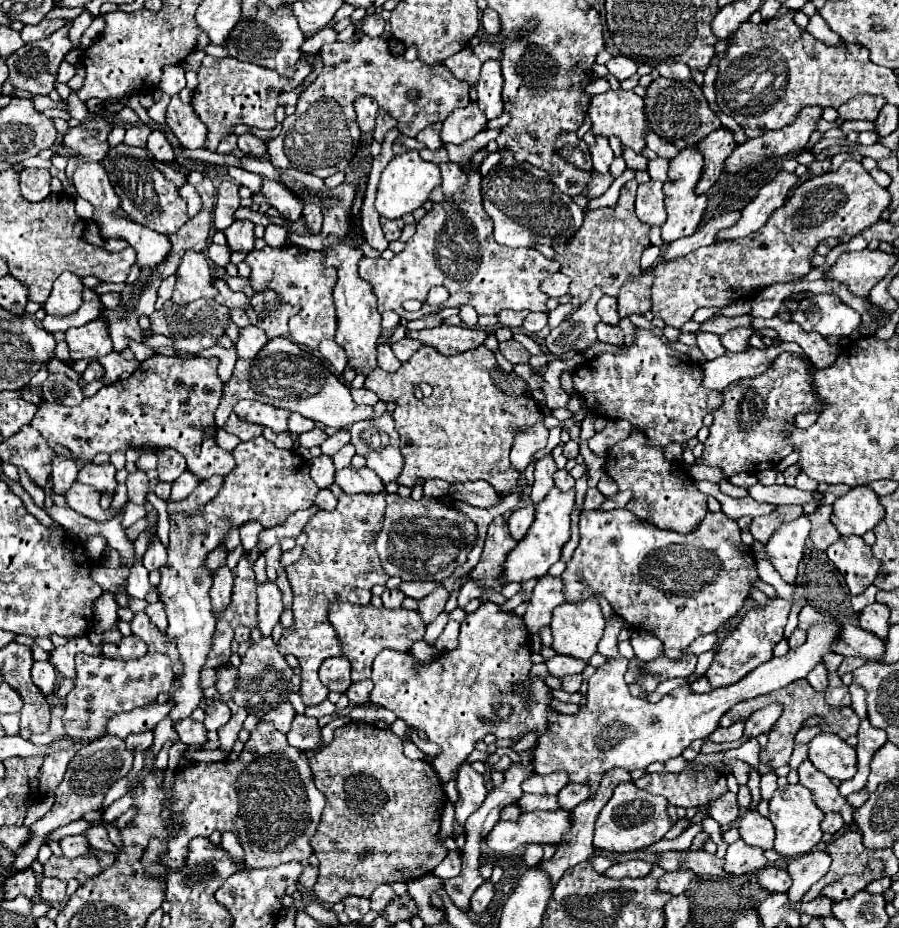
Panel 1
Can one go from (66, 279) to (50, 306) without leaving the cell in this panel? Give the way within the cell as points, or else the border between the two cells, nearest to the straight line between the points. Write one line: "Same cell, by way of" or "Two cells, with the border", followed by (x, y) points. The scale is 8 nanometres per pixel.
Same cell, by way of (65, 303)

